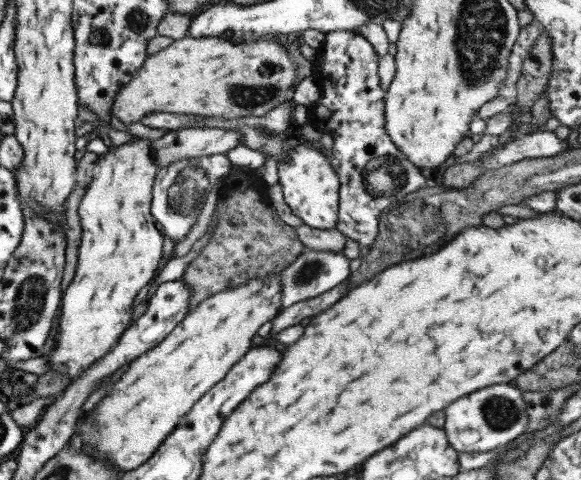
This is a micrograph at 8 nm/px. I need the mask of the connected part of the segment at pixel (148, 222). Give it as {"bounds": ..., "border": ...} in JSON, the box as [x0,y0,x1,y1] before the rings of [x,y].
{"bounds":[42,138,166,382],"border":[[[136,138],[135,140],[128,140],[119,146],[111,146],[105,154],[99,154],[96,160],[92,181],[86,189],[80,204],[77,208],[77,215],[80,221],[80,244],[77,252],[77,266],[71,279],[71,282],[66,286],[64,293],[61,294],[60,301],[60,316],[58,316],[58,333],[55,337],[55,345],[48,353],[44,353],[42,358],[49,361],[51,364],[50,370],[64,373],[69,377],[70,382],[73,382],[92,362],[96,362],[103,355],[109,352],[109,349],[117,342],[117,339],[122,335],[122,331],[129,327],[132,317],[132,298],[136,295],[137,291],[144,287],[148,282],[155,277],[158,271],[158,261],[162,257],[163,249],[166,246],[164,238],[161,236],[159,228],[154,226],[155,221],[149,213],[150,197],[155,174],[155,159],[151,152],[151,141],[145,138]]]}

